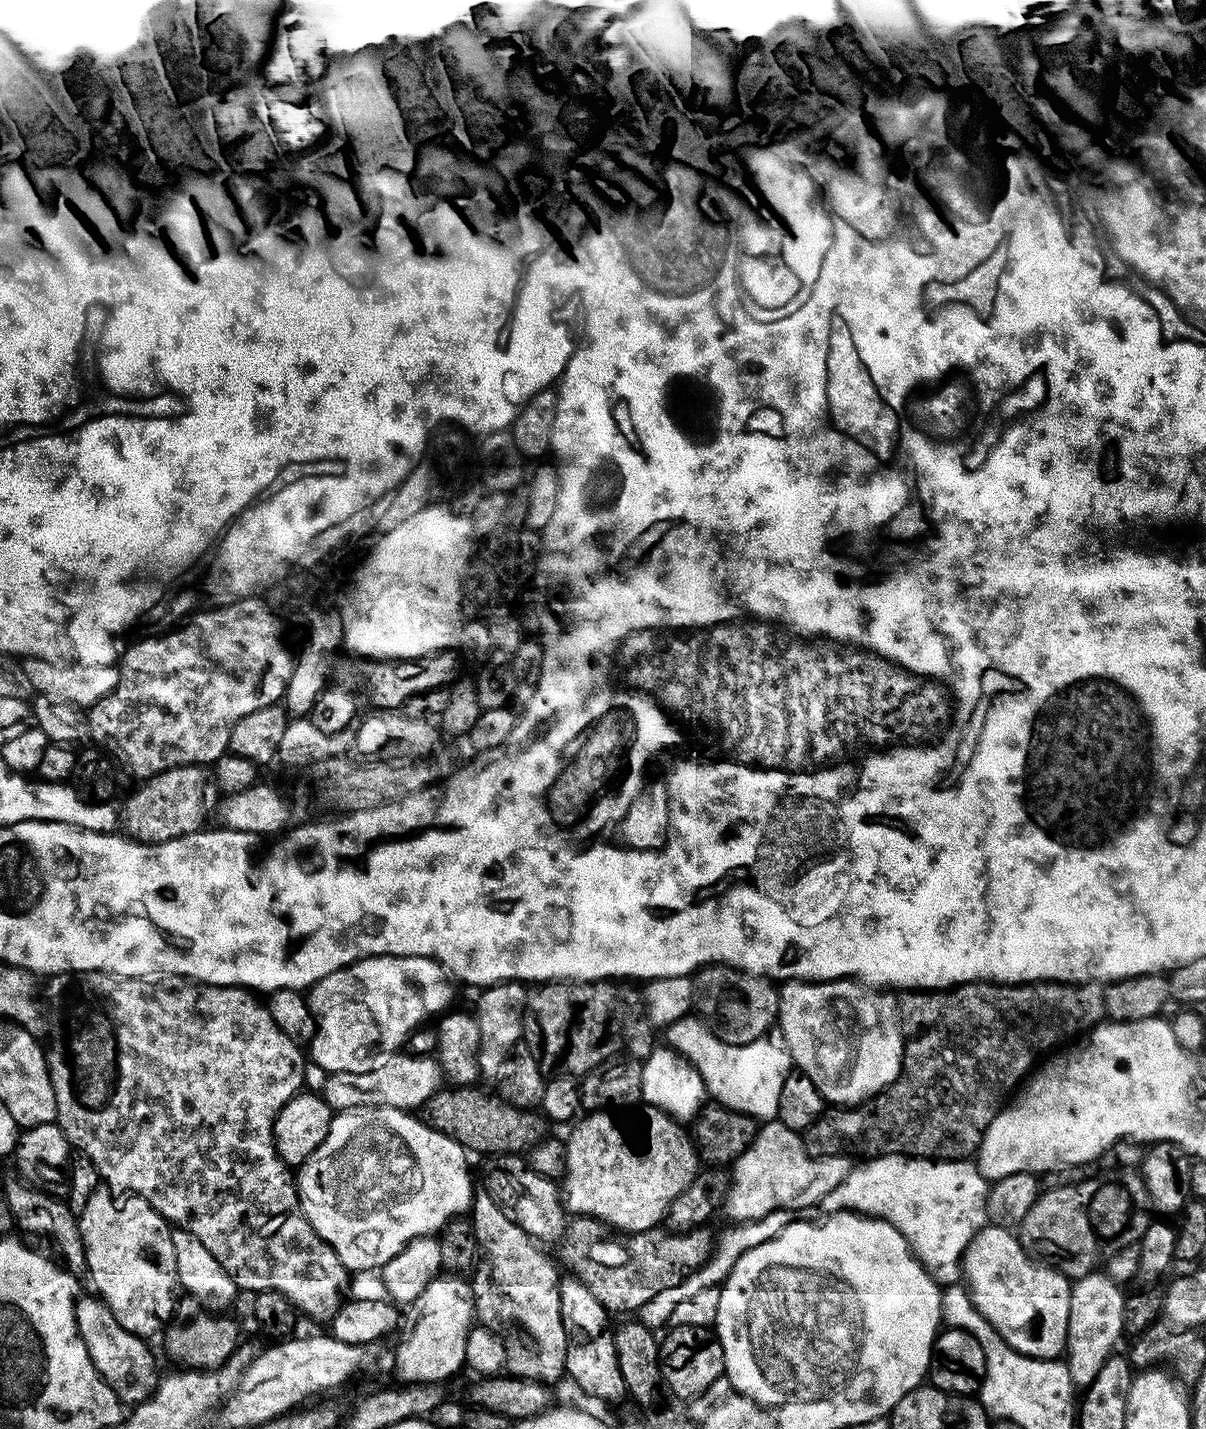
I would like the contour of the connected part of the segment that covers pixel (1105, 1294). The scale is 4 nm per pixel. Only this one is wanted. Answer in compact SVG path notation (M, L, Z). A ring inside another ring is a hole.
M1100 1270L1089 1272L1072 1284L1066 1363L1072 1383L1077 1389L1087 1390L1095 1384L1102 1366L1113 1355L1115 1348L1112 1347L1122 1337L1126 1296L1120 1293L1119 1287L1121 1285L1115 1279Z

